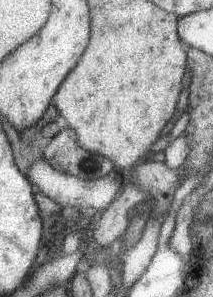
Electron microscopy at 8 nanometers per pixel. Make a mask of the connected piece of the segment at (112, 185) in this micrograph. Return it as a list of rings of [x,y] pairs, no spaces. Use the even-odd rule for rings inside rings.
[[[44,156],[34,161],[26,175],[32,183],[36,184],[40,190],[52,200],[55,200],[66,207],[73,206],[78,210],[86,212],[95,208],[98,208],[98,210],[100,210],[100,208],[107,209],[108,206],[116,200],[114,198],[116,198],[118,188],[123,187],[121,183],[122,180],[117,173],[111,173],[108,177],[96,181],[82,180],[77,176],[72,176],[67,172],[55,169],[46,159],[44,159]]]

